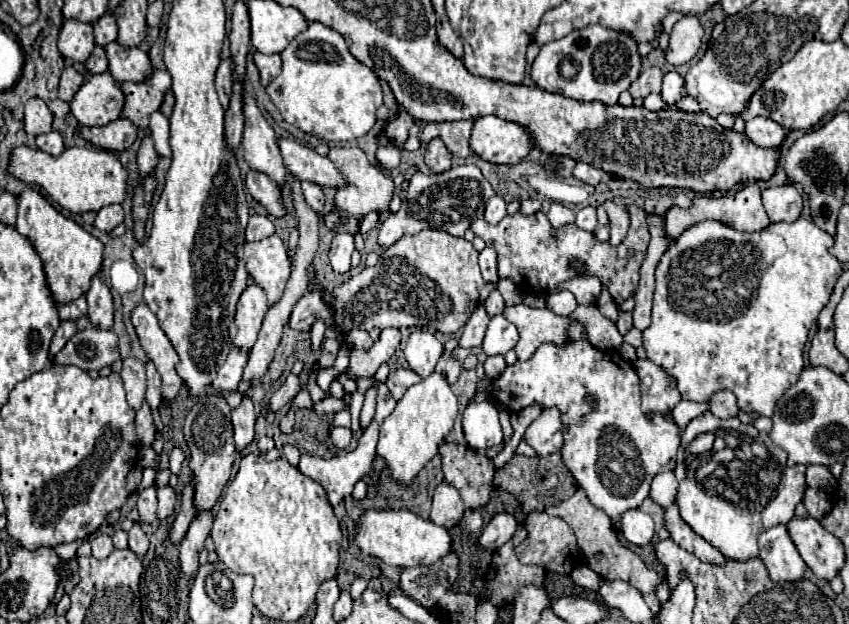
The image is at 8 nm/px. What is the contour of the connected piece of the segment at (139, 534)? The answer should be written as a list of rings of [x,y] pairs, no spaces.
[[[133,524],[133,528],[129,530],[129,548],[139,556],[143,558],[147,548],[149,548],[149,538],[147,534],[143,532],[143,528],[139,524]]]

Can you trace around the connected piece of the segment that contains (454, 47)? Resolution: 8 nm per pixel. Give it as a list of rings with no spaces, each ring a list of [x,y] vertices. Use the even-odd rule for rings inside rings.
[[[443,6],[435,8],[437,10],[437,36],[439,36],[439,42],[457,58],[463,58],[463,42],[461,38],[453,32],[451,24],[449,24],[449,18],[443,10]]]

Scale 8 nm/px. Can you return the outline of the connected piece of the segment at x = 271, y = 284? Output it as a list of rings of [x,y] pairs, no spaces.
[[[273,234],[265,240],[245,242],[243,250],[243,260],[249,276],[255,280],[257,286],[265,290],[269,306],[277,304],[277,300],[281,300],[285,292],[285,284],[291,272],[285,244],[277,234]]]

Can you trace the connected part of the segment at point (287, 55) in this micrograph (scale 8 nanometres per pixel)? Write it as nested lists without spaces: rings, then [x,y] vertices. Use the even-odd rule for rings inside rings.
[[[309,22],[309,28],[305,32],[299,32],[283,50],[281,60],[281,74],[267,86],[267,94],[289,124],[327,142],[357,140],[373,128],[375,112],[383,104],[381,82],[373,70],[369,70],[349,54],[347,44],[339,32],[323,26],[321,22]]]

